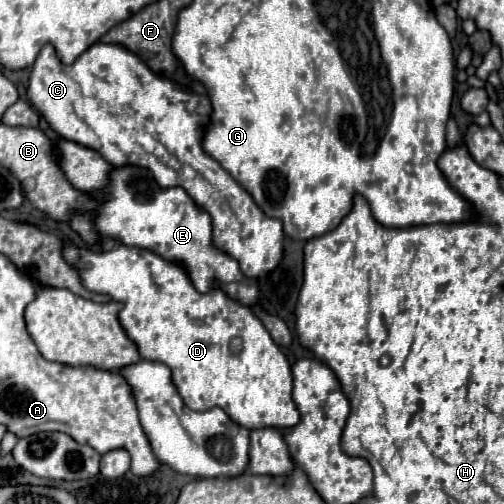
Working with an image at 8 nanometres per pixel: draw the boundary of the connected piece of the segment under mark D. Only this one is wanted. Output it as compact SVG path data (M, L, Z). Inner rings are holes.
M65 243L63 255L71 265L79 267L83 275L83 285L89 291L105 293L113 301L123 303L119 321L125 333L137 343L137 349L143 359L163 363L171 369L173 383L177 385L177 391L189 409L207 411L213 407L223 407L233 421L247 429L273 427L289 431L299 423L299 409L291 397L291 365L283 351L275 345L259 317L249 307L227 299L223 291L209 291L207 295L199 293L193 287L191 279L187 279L183 267L175 267L175 263L167 263L167 259L147 249L119 245L105 253L93 253L81 251L75 245ZM235 337L239 337L243 343L239 353L231 351L231 339Z

